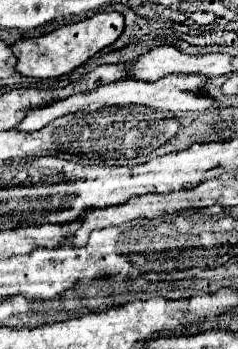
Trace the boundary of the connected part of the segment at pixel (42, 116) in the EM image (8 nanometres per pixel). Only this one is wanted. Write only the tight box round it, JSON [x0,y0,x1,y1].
[16,75,222,131]

